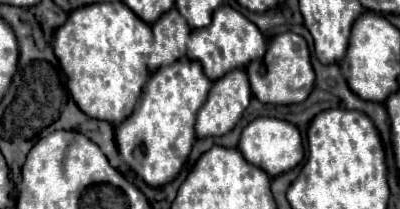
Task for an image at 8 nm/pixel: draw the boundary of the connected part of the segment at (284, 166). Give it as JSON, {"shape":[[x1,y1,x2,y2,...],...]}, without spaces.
{"shape":[[257,118,249,122,243,128,243,134,239,140,239,152,245,156,245,160,249,160,249,164,265,170,271,178,293,170,305,156,299,130,293,124,277,118]]}

